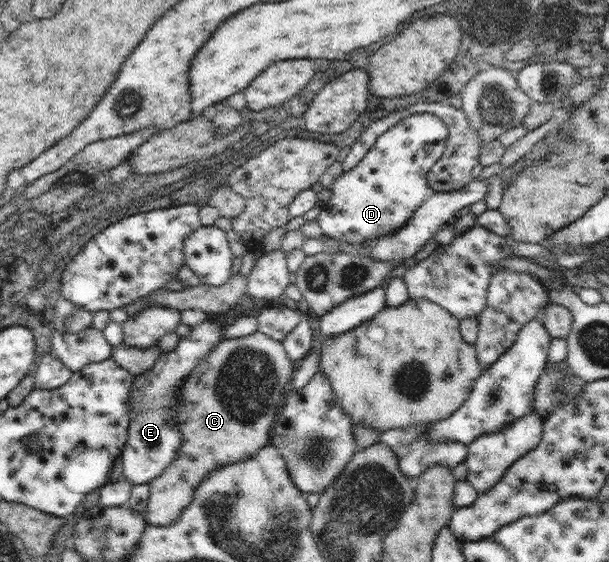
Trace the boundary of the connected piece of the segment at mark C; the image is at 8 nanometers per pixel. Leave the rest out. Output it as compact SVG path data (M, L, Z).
M259 330L245 337L223 338L209 355L199 360L193 372L185 378L183 389L177 394L173 423L181 427L183 435L179 452L161 475L148 484L150 497L145 517L149 525L166 527L181 518L181 513L191 502L193 493L211 471L221 465L236 463L237 460L245 462L269 444L273 422L277 421L284 402L285 385L290 383L295 370L296 365L287 355L282 342Z

